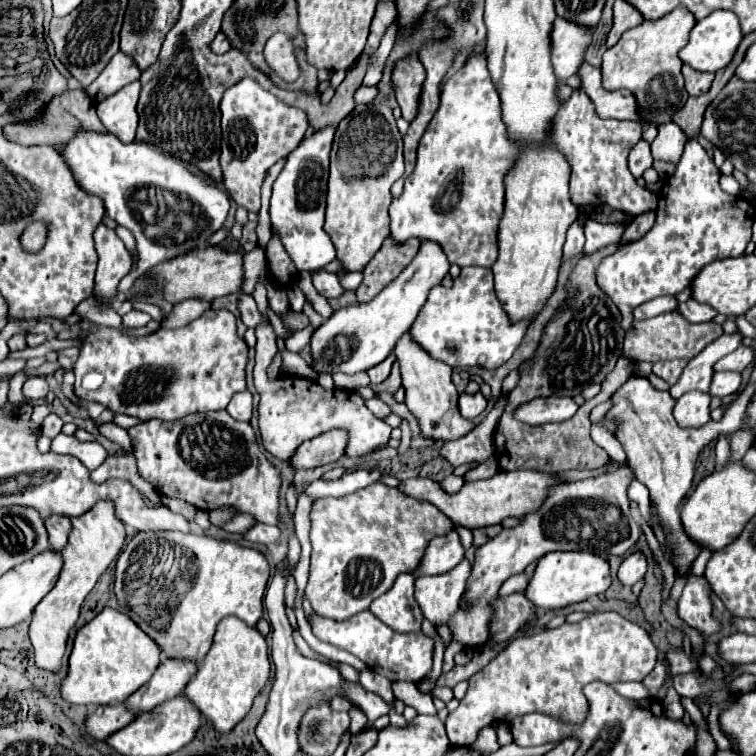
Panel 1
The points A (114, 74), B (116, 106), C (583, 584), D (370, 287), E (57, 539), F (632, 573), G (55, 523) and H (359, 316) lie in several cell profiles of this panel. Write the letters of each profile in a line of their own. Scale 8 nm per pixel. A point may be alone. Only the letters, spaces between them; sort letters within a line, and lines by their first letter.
A
B
C
D
E G
F
H

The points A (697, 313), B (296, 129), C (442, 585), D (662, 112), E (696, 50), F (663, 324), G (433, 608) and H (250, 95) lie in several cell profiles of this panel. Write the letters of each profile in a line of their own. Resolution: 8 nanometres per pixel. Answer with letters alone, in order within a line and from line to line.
A
B H
C G
D
E
F

